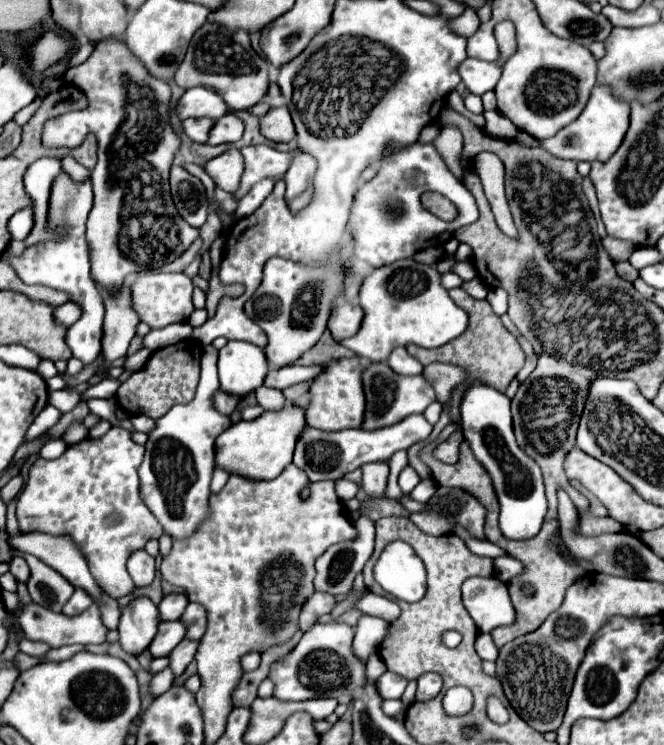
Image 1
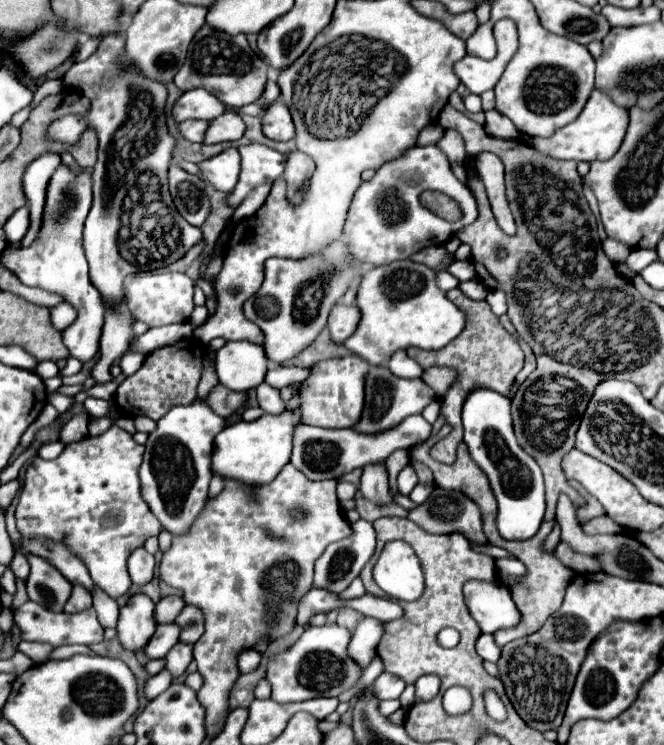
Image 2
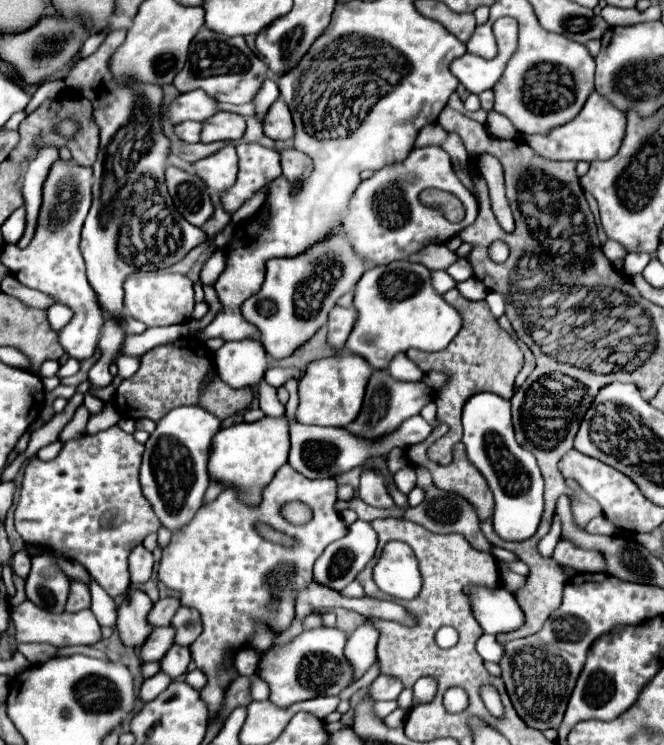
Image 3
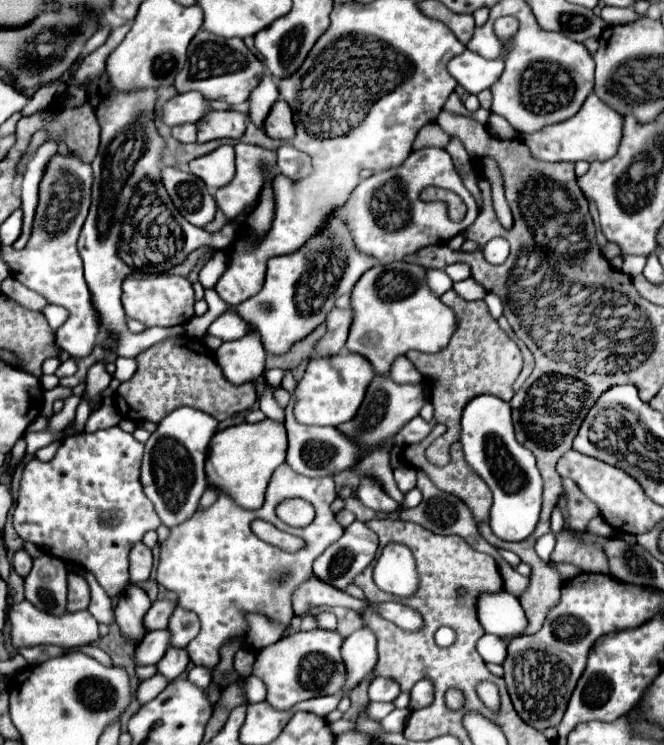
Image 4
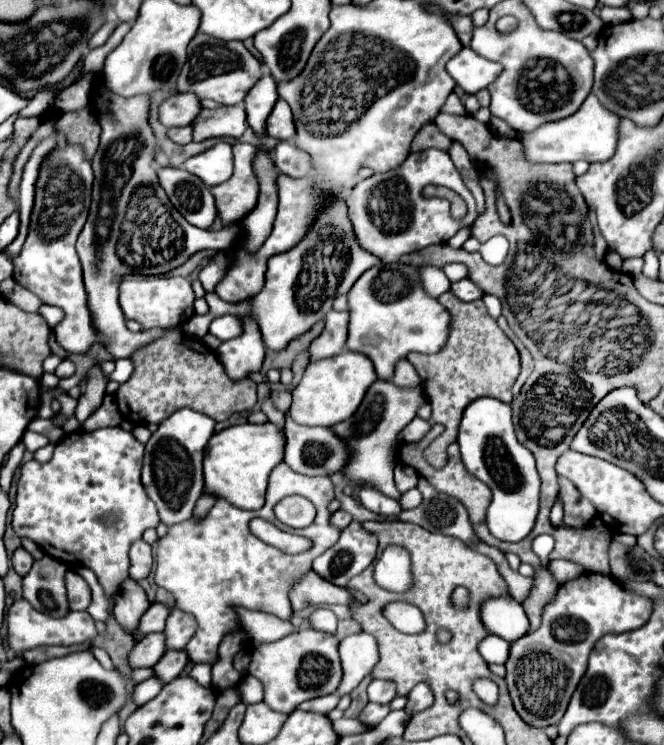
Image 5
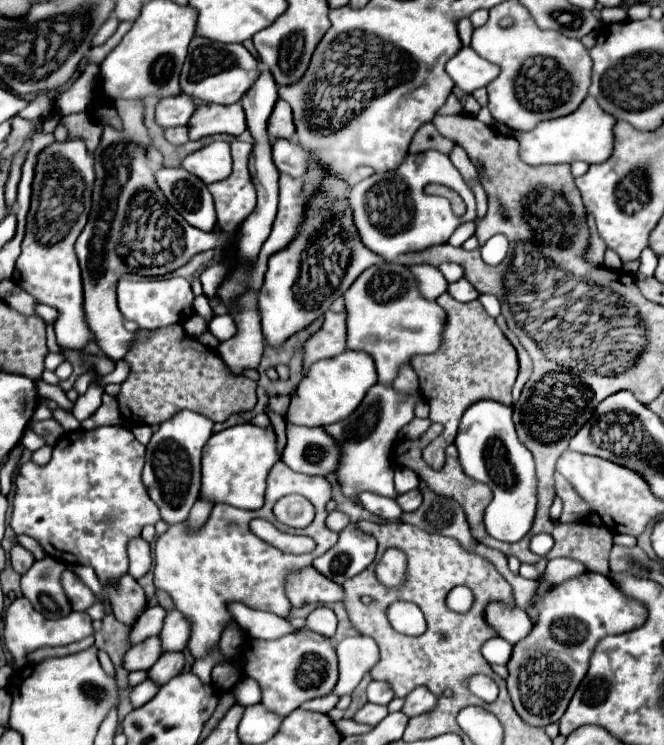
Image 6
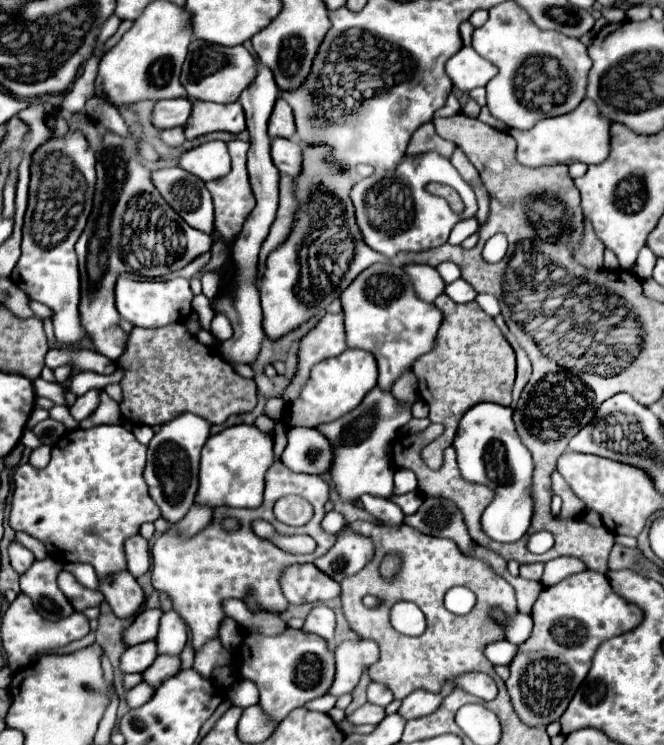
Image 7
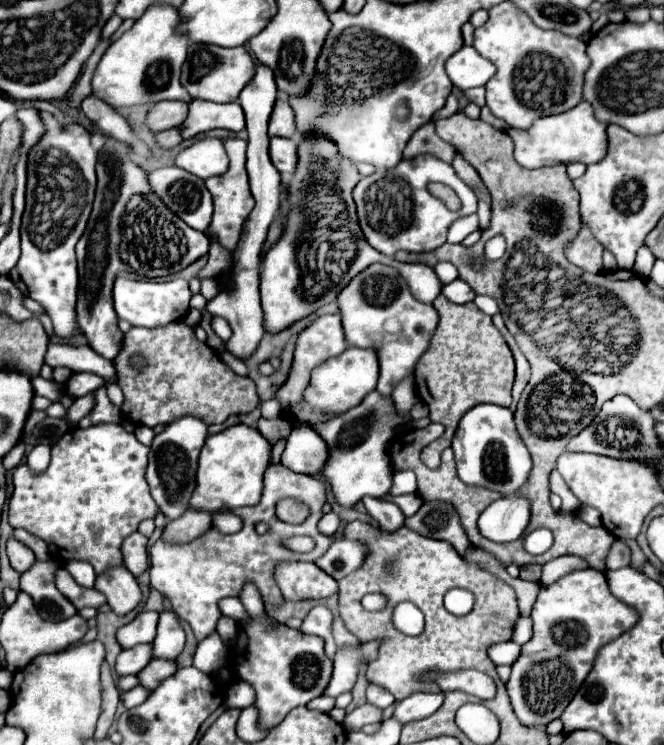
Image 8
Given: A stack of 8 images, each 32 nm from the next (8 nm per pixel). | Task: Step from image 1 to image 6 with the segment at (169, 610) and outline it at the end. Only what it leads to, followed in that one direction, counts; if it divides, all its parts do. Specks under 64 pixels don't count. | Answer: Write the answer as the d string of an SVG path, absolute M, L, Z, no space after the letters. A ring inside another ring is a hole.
M162 606L146 608L146 610L142 612L142 616L138 618L138 622L134 624L134 628L130 630L130 640L132 640L132 644L138 644L140 640L146 640L148 636L160 634L162 624L164 624L164 616L166 616L166 610L164 610Z

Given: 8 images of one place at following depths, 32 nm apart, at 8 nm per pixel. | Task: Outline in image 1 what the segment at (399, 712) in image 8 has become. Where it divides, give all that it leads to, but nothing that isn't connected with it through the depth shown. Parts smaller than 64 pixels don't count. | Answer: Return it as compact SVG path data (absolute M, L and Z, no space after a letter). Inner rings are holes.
M426 672L418 678L418 690L416 700L432 700L442 690L442 678L436 672Z

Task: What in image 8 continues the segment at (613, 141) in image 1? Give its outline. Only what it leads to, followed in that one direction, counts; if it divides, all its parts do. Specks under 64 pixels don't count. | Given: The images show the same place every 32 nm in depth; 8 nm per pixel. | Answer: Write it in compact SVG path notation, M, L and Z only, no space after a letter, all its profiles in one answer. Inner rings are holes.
M582 100L576 108L556 114L556 116L544 116L536 120L528 130L510 128L507 133L512 136L516 148L514 158L518 164L526 168L538 168L546 164L596 164L600 162L608 152L608 136L606 136L606 124L596 120L594 108L590 102Z

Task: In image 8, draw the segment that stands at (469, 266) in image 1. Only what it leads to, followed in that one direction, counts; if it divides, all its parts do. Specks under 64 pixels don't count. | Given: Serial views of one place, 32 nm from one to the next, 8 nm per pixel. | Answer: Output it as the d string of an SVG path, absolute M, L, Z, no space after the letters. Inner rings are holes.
M440 262L440 264L434 266L434 270L436 270L436 274L440 276L442 284L450 284L452 280L458 278L458 270L456 270L456 266L450 264L450 262Z

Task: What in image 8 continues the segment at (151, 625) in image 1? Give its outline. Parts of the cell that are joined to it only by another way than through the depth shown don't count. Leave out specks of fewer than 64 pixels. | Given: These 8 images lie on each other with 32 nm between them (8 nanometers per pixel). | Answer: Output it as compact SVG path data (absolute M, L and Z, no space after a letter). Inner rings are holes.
M110 568L108 572L100 574L96 578L96 590L106 596L110 608L118 616L126 616L142 600L140 586L126 568Z

